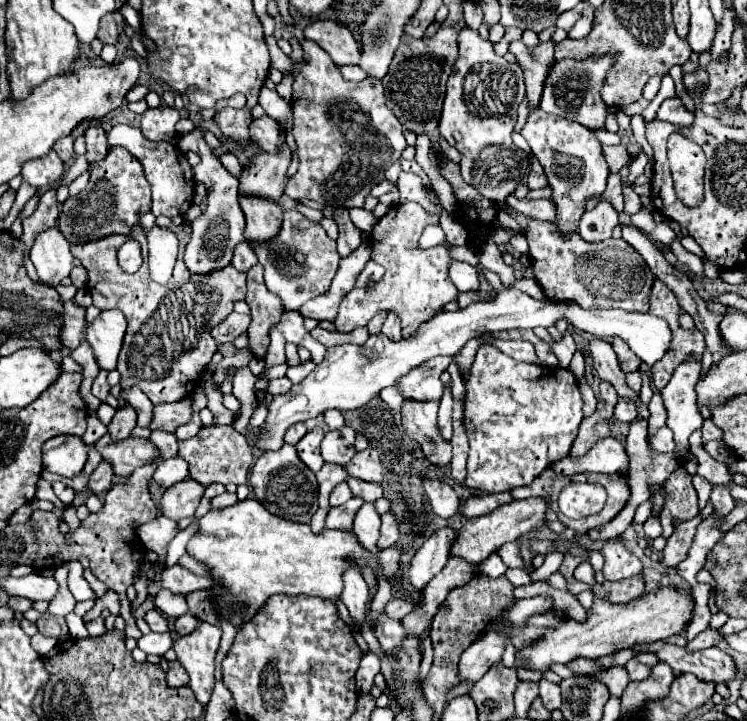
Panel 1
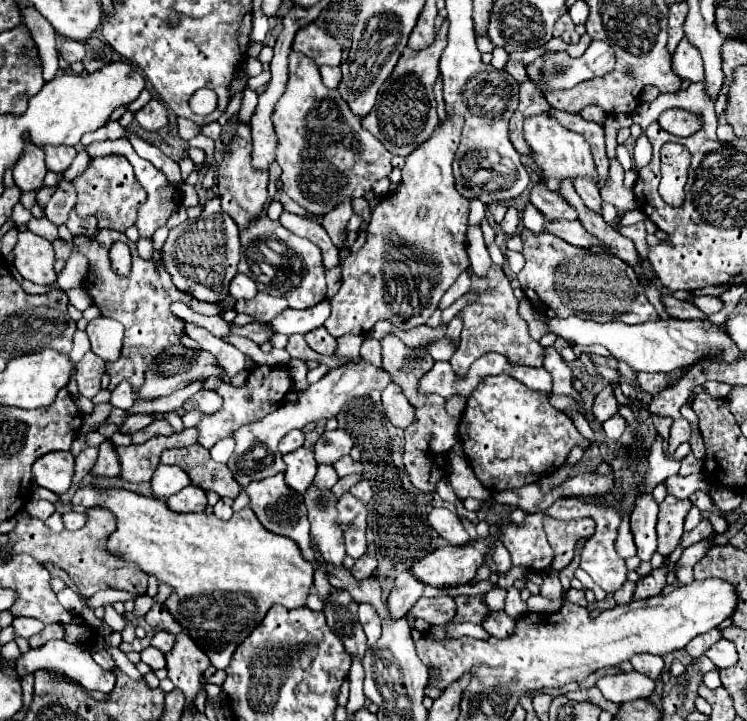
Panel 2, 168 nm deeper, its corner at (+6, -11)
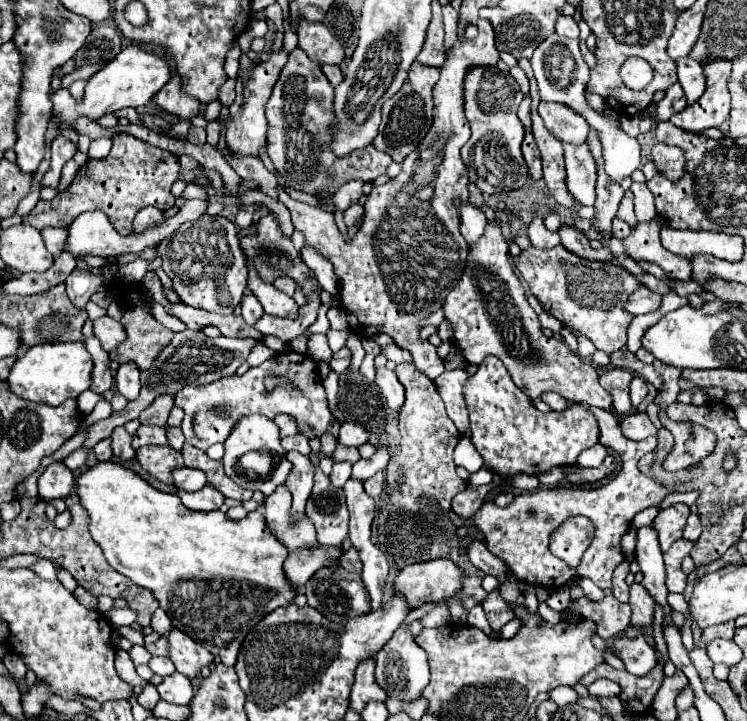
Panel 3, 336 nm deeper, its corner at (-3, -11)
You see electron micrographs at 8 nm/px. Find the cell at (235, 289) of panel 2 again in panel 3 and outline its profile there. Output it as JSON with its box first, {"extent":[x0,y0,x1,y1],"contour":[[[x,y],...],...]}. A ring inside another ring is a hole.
{"extent":[241,291,263,325],"contour":[[[247,291],[247,293],[243,295],[241,309],[243,309],[243,319],[245,319],[247,323],[251,323],[251,325],[263,315],[263,307],[261,307],[259,299],[257,299],[251,291]]]}

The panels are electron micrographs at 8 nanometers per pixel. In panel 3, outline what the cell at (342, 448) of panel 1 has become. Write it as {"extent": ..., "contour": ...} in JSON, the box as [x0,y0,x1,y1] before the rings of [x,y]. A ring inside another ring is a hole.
{"extent":[337,423,369,447],"contour":[[[343,423],[341,429],[339,429],[339,439],[337,441],[345,447],[359,447],[359,445],[369,441],[369,433],[357,423]]]}

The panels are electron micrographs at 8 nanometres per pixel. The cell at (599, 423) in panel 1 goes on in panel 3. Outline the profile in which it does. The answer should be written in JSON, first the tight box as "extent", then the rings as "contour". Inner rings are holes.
{"extent":[601,369,633,415],"contour":[[[609,369],[601,375],[601,385],[607,389],[607,393],[613,397],[613,409],[619,415],[627,415],[631,411],[629,401],[629,381],[633,379],[633,373],[627,369]]]}

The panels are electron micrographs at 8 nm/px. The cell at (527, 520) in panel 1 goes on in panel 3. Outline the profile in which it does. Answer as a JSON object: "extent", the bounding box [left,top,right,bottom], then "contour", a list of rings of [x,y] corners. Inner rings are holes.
{"extent":[395,559,465,609],"contour":[[[431,559],[407,565],[395,579],[395,591],[403,593],[411,609],[429,601],[453,597],[463,583],[465,571],[451,559]]]}

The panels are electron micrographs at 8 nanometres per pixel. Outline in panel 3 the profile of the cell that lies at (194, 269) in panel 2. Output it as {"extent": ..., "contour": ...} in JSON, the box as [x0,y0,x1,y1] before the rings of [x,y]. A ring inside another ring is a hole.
{"extent":[159,215,247,315],"contour":[[[205,215],[195,223],[181,225],[159,245],[163,269],[171,277],[177,295],[191,307],[231,315],[247,287],[247,259],[239,245],[239,229],[227,217]]]}

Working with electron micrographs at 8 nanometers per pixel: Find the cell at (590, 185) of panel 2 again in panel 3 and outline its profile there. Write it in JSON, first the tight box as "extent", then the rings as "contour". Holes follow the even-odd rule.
{"extent":[565,145,597,205],"contour":[[[587,145],[583,147],[565,147],[565,167],[567,167],[567,187],[571,195],[581,205],[593,205],[597,199],[595,193],[595,179],[597,167],[591,159],[591,151]]]}

